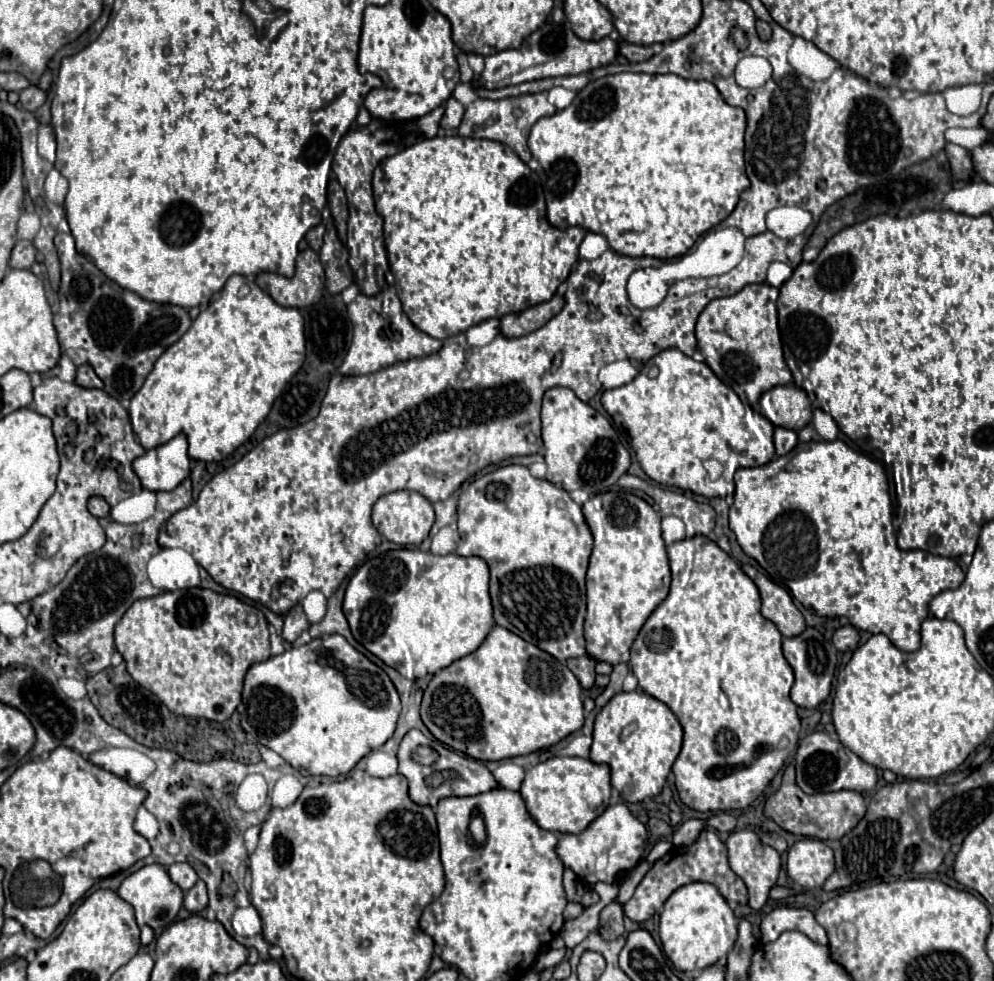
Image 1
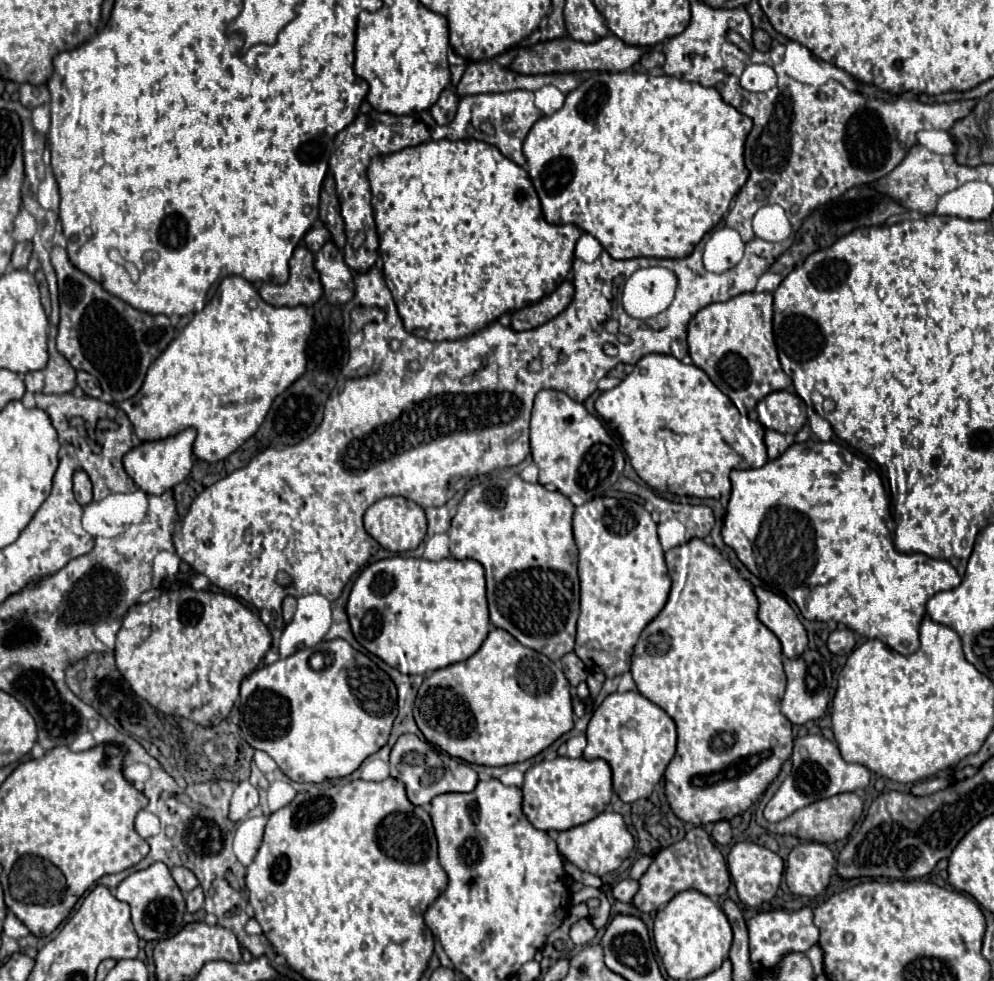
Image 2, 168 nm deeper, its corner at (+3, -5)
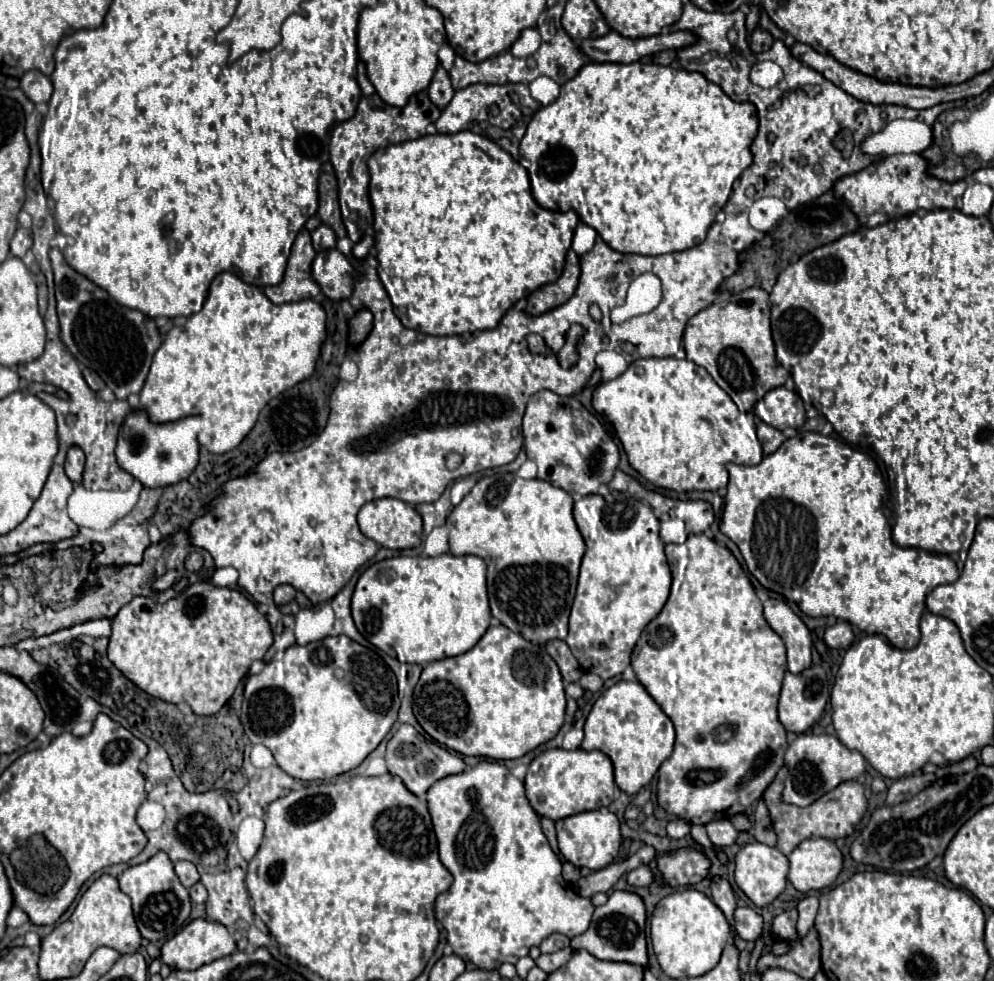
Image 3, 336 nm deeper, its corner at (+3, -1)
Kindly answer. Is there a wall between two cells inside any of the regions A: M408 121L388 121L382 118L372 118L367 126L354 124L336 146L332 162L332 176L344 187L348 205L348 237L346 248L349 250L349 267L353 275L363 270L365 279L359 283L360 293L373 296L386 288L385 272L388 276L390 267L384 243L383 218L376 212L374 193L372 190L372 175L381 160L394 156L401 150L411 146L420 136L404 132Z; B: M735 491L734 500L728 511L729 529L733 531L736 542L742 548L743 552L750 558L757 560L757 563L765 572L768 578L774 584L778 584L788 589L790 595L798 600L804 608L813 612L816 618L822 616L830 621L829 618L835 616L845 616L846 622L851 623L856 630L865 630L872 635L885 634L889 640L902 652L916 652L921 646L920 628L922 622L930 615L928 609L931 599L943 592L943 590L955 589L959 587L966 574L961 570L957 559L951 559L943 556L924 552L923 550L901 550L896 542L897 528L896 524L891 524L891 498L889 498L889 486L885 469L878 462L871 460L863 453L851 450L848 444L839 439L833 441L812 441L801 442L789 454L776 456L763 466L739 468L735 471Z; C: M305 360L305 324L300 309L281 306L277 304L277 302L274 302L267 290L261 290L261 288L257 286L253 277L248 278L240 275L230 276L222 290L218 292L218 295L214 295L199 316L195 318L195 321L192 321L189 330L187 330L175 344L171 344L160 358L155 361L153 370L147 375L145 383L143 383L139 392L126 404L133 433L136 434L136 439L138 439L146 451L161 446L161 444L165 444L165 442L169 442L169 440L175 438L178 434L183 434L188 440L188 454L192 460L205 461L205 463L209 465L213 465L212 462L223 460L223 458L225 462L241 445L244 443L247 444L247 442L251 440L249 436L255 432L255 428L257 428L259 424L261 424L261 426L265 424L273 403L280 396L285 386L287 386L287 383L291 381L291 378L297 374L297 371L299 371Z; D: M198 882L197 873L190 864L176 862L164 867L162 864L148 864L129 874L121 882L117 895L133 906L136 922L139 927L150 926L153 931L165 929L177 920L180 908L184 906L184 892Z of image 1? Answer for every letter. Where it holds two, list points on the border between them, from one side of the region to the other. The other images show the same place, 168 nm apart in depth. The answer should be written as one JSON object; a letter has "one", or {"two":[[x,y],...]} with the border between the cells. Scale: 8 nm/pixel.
{"A":"one","B":"one","C":"one","D":{"two":[[166,867],[168,875],[184,891]]}}

